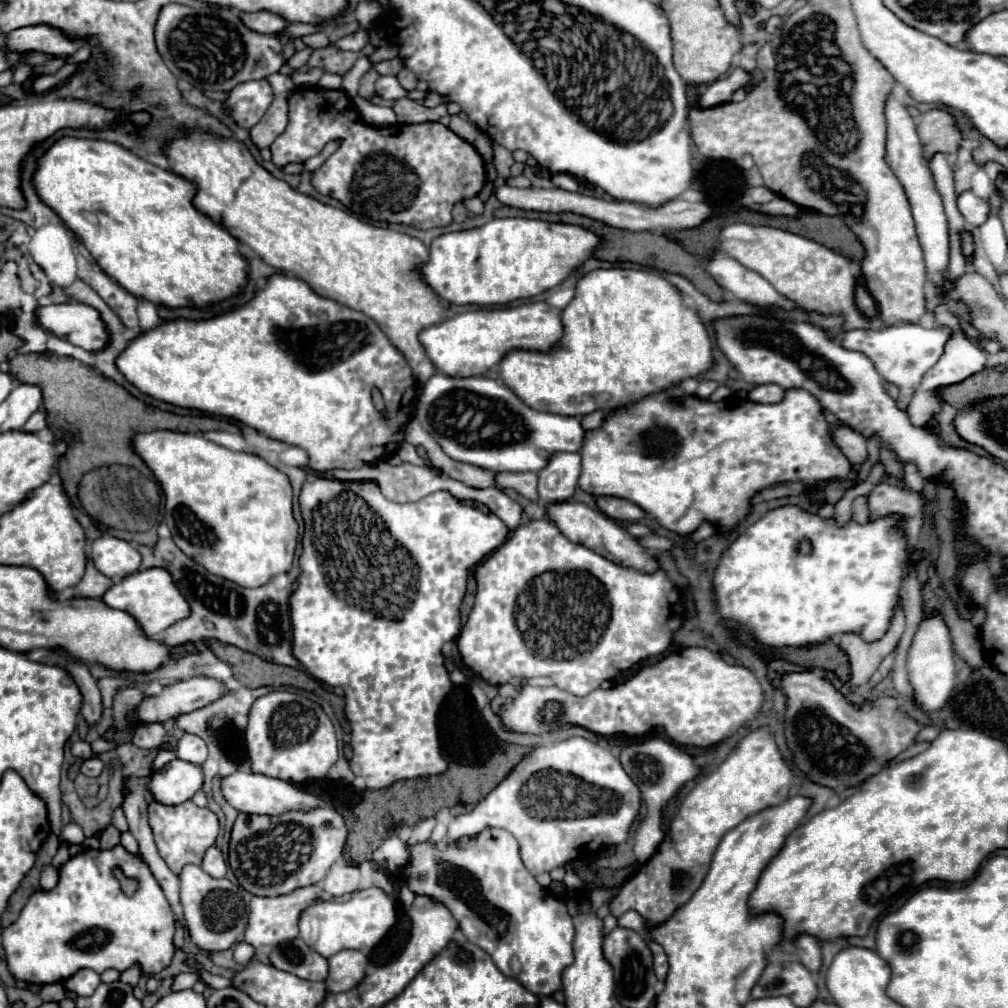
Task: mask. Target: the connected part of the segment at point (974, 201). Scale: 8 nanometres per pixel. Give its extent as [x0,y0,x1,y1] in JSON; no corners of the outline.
[958,191,990,227]

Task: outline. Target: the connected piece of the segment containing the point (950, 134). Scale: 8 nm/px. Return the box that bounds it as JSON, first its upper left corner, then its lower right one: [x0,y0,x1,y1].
[918,109,960,161]

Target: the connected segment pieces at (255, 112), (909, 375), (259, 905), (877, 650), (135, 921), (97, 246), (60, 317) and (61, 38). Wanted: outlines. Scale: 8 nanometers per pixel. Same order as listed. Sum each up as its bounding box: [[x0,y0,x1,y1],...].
[[226,79,272,129],[842,318,950,409],[244,885,324,947],[832,607,904,689],[2,845,174,985],[32,137,246,307],[36,301,108,351],[6,27,86,57]]

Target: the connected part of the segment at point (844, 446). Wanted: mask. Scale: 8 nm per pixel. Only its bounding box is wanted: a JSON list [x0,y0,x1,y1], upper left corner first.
[832,425,868,463]

